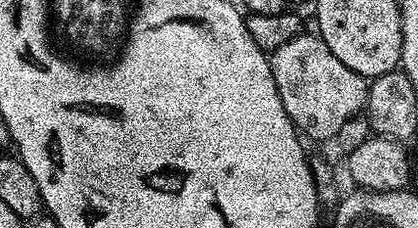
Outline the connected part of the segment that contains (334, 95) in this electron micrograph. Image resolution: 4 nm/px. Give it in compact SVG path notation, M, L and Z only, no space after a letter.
M301 34L270 53L273 78L277 82L277 94L281 94L281 102L296 129L308 141L327 140L330 136L332 139L338 137L339 128L347 119L366 109L368 81L349 70L345 62L337 62L318 35L307 35Z

